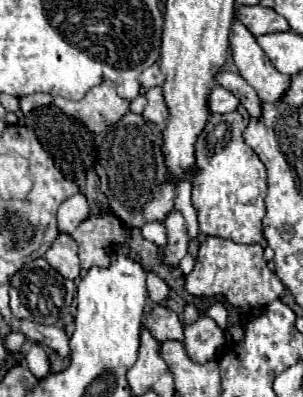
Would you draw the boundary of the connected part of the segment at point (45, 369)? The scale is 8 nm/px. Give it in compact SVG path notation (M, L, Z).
M30 345L28 353L26 353L26 361L30 371L34 373L36 379L42 379L50 373L50 363L48 363L48 355L40 345Z

